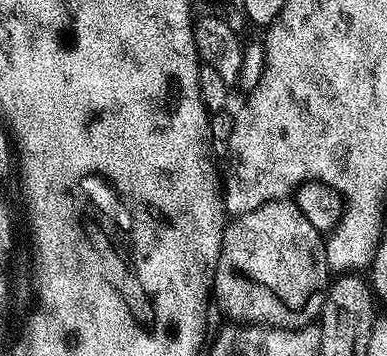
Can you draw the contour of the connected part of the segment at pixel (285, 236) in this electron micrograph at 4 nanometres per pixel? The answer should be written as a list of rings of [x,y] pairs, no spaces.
[[[292,199],[268,201],[262,207],[258,207],[254,211],[233,216],[224,226],[222,247],[218,251],[216,272],[212,275],[212,291],[215,300],[220,300],[220,305],[224,308],[225,315],[230,319],[229,322],[239,323],[245,327],[258,325],[265,329],[304,329],[307,325],[313,324],[320,316],[330,284],[330,270],[326,263],[324,243],[325,238],[306,220],[306,215],[302,215],[302,211],[298,211],[296,202]]]

